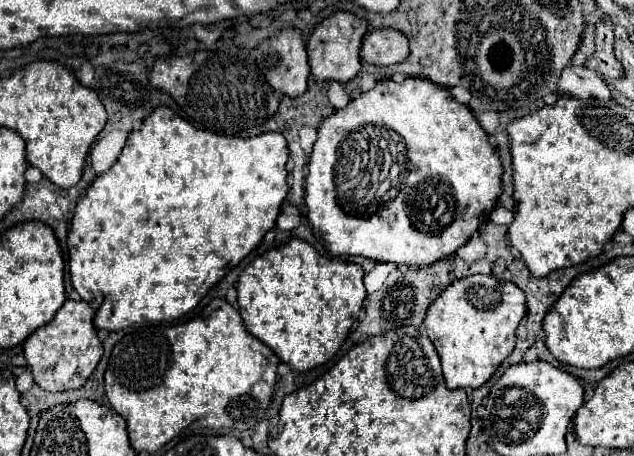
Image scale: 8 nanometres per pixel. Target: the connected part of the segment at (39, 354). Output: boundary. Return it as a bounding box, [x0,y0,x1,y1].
[23,299,103,391]

